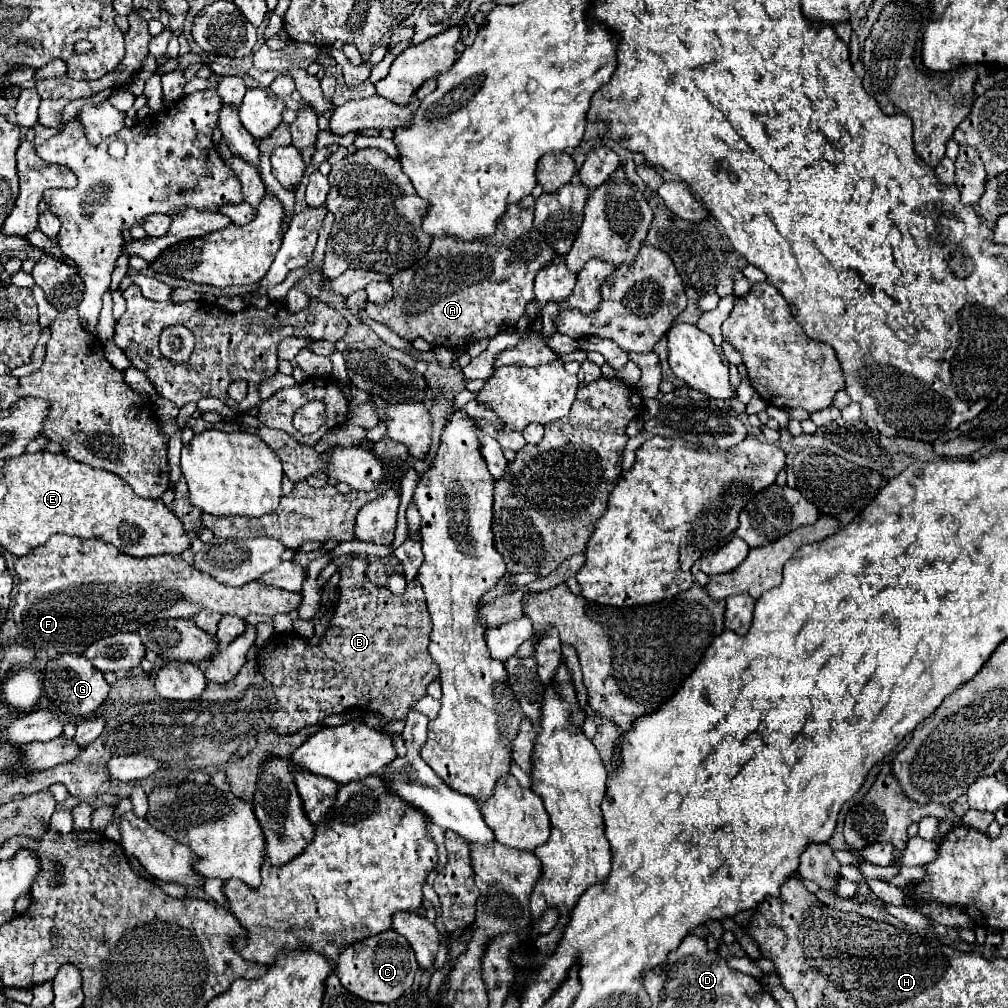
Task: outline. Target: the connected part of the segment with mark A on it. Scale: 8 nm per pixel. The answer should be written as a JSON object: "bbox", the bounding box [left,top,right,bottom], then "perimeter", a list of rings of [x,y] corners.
{"bbox":[365,204,559,348],"perimeter":[[[511,204],[509,212],[505,212],[505,216],[501,218],[501,224],[497,224],[497,236],[489,236],[489,240],[461,244],[459,240],[433,238],[429,252],[419,262],[391,276],[393,298],[385,304],[367,302],[365,314],[375,322],[385,324],[391,332],[409,342],[421,336],[431,346],[465,348],[479,342],[481,338],[493,338],[509,328],[513,328],[513,332],[519,332],[517,322],[525,316],[527,304],[533,300],[533,278],[557,256],[559,254],[535,234],[533,210],[521,210],[517,204]]]}

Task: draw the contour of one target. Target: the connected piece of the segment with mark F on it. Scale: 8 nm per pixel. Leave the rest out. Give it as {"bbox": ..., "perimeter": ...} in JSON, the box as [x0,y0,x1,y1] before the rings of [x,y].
{"bbox":[13,534,303,654],"perimeter":[[[55,534],[41,548],[35,548],[25,558],[17,558],[15,572],[19,576],[19,592],[15,596],[13,616],[25,642],[31,644],[35,650],[55,648],[57,652],[71,654],[83,654],[89,644],[105,638],[107,634],[113,636],[117,632],[137,632],[141,624],[159,618],[193,618],[203,608],[215,610],[219,614],[247,618],[249,614],[289,614],[303,602],[303,596],[299,592],[271,588],[263,582],[251,582],[241,588],[217,584],[217,580],[213,580],[211,576],[205,576],[191,564],[183,562],[181,556],[131,558],[103,540],[83,540],[71,538],[67,534]]]}

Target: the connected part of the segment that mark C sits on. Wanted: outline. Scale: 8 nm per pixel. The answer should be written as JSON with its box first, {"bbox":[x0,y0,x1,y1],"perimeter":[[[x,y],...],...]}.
{"bbox":[337,930,419,1004],"perimeter":[[[385,930],[377,936],[369,936],[361,942],[347,946],[337,958],[337,976],[341,984],[355,996],[367,1002],[391,1004],[411,988],[413,978],[419,970],[411,944],[395,930]]]}

